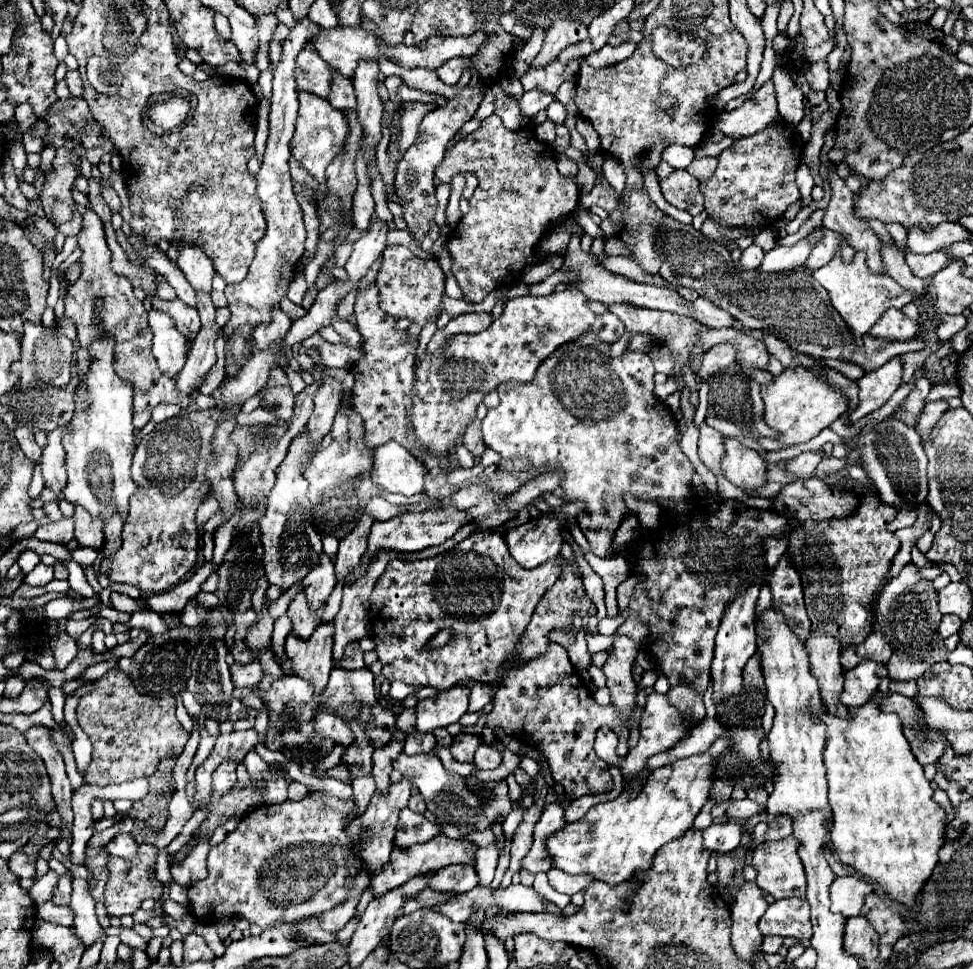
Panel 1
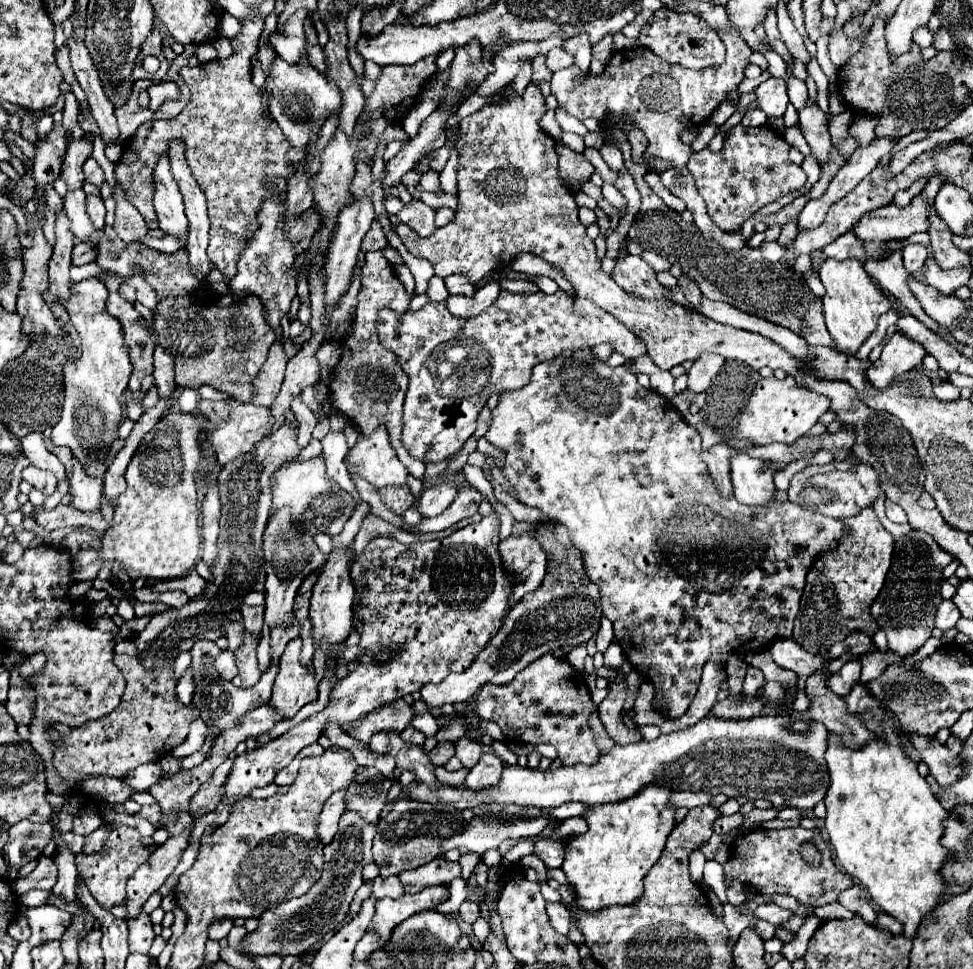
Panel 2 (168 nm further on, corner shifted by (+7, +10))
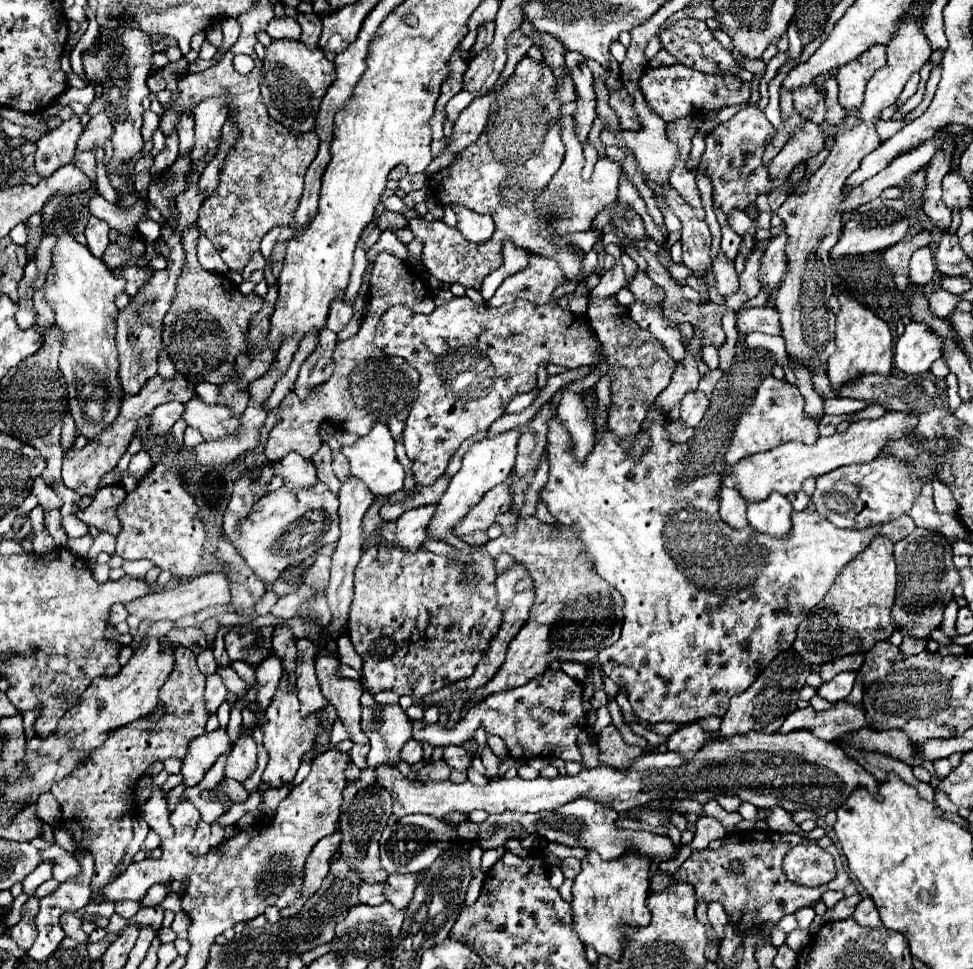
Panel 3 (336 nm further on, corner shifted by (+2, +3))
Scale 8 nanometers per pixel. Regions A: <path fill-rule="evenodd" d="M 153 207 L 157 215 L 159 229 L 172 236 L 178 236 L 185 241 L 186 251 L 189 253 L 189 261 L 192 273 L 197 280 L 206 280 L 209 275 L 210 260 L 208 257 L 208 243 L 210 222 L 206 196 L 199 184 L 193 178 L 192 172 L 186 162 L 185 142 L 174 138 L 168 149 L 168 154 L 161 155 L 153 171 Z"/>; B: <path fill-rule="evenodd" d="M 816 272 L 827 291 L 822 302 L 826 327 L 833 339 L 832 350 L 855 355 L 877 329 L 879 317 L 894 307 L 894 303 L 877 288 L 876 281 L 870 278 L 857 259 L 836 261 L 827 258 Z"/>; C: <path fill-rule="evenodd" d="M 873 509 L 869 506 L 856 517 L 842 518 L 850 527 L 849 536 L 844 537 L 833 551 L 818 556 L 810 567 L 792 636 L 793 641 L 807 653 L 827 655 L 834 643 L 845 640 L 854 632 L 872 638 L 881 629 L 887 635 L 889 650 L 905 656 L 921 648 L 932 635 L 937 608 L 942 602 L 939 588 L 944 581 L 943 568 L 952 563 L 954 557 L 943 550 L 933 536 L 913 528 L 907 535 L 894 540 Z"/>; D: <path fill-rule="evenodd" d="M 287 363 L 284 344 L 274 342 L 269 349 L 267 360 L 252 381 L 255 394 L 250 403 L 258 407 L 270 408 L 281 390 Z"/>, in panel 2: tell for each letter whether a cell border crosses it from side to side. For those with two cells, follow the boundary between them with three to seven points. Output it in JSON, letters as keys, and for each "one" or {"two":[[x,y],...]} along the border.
{"A":{"two":[[168,154],[170,172],[180,191],[184,205],[183,210],[187,220],[186,240]]},"B":"one","C":{"two":[[894,540],[890,566],[886,572],[884,582],[869,608],[872,618],[880,628]]},"D":"one"}

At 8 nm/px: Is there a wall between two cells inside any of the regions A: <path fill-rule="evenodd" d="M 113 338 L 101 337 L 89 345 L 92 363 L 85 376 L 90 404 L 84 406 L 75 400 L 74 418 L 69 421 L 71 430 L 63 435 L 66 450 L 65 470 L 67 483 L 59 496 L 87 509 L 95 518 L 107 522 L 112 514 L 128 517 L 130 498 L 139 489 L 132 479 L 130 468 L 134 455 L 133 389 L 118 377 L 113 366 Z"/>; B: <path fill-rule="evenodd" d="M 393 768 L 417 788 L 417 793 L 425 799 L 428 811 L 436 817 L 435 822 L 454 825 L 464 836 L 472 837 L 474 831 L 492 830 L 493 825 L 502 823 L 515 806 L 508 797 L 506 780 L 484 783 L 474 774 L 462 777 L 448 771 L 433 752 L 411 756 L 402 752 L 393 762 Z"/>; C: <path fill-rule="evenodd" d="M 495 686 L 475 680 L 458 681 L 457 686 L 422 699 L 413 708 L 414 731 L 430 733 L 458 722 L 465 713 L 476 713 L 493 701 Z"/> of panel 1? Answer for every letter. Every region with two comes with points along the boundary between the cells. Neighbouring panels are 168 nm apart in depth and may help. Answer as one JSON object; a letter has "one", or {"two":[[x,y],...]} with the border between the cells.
{"A":"one","B":"one","C":{"two":[[457,686],[465,686],[468,690],[467,711]]}}

